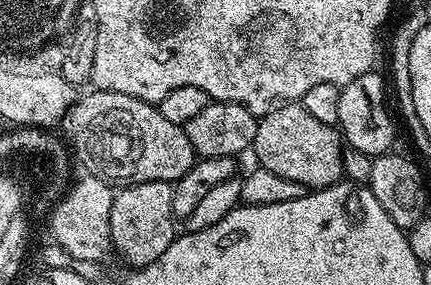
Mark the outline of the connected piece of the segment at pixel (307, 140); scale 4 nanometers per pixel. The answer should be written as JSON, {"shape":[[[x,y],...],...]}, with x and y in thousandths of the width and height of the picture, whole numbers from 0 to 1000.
{"shape":[[[698,358],[657,361],[638,389],[606,407],[585,519],[596,582],[640,607],[640,621],[668,621],[668,635],[696,635],[715,663],[766,656],[796,625],[794,516],[798,491],[777,439],[752,439],[719,407]]]}

